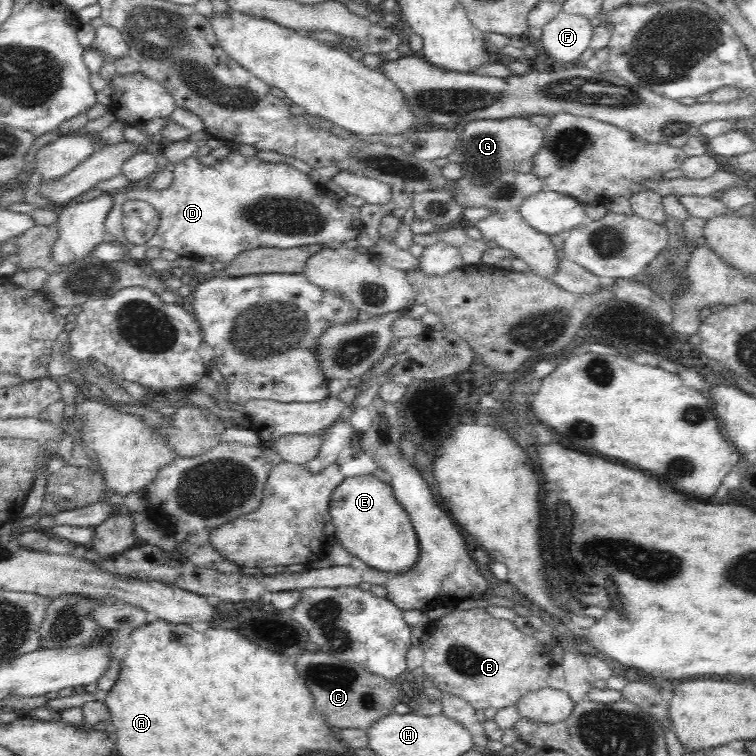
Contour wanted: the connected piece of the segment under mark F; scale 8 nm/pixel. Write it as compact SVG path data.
M560 11L543 28L540 46L556 64L576 62L589 48L594 22L580 15Z

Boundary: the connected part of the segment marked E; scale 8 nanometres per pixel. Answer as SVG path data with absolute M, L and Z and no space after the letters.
M379 474L344 479L330 499L329 513L340 546L367 567L392 576L417 565L419 542L415 528L404 507L396 501L392 487Z

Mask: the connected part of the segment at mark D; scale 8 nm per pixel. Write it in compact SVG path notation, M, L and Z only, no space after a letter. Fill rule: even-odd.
M236 150L225 157L219 158L213 166L205 168L199 165L195 156L186 158L176 164L172 172L174 178L165 190L148 190L142 187L127 193L114 193L114 208L105 221L105 232L112 235L114 244L126 251L127 260L146 263L146 251L152 248L170 250L179 257L196 257L203 260L205 256L212 256L213 260L230 266L242 252L266 249L290 249L314 244L336 247L350 240L355 240L364 232L360 221L359 208L347 205L342 199L329 197L323 185L311 182L308 175L296 169L283 159L280 162L263 162L256 156L245 156ZM134 200L150 204L160 214L160 224L156 236L143 246L129 244L123 235L123 206L127 201ZM258 218L264 224L242 224L248 220Z

